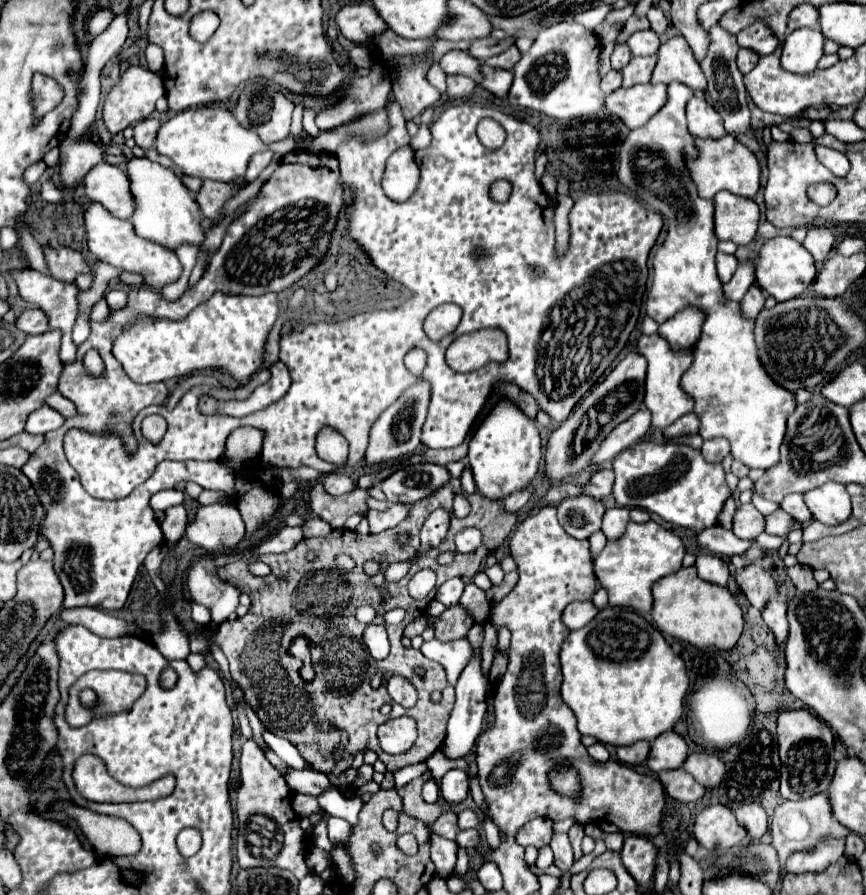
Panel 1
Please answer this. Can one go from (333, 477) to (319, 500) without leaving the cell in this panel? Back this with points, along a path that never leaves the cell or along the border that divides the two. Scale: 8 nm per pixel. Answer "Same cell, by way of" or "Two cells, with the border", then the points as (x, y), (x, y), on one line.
Two cells, with the border (320, 480), (324, 490), (332, 496), (344, 495), (346, 492), (354, 490), (356, 486)

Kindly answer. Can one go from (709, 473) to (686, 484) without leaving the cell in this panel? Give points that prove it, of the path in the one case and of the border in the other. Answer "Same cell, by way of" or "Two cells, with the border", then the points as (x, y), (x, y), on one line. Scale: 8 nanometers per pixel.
Same cell, by way of (697, 474)

